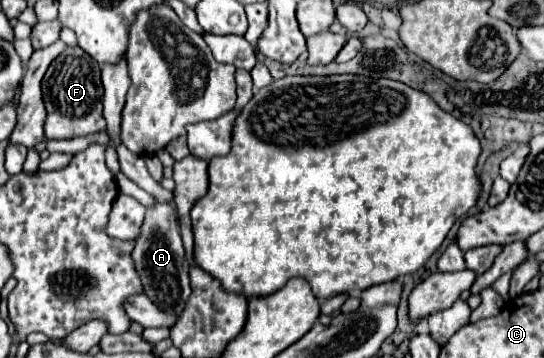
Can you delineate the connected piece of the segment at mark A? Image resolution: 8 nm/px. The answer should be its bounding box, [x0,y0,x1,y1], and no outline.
[133,202,191,314]

